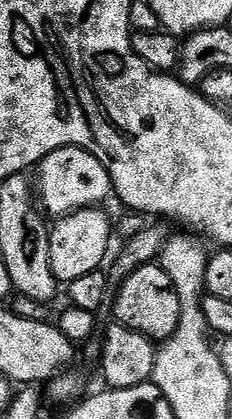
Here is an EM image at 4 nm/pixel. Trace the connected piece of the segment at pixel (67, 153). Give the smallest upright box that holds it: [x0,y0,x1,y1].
[35,147,114,217]

